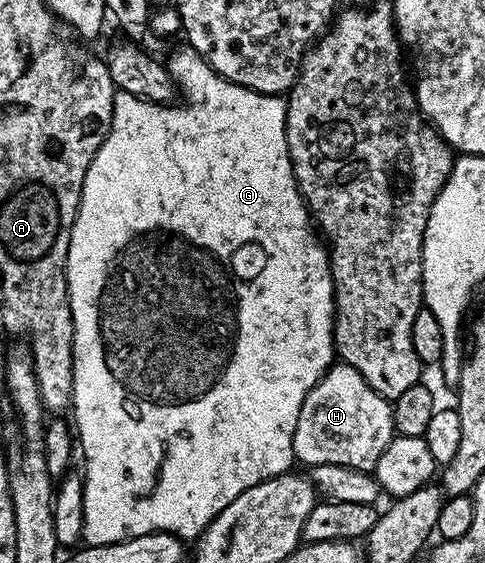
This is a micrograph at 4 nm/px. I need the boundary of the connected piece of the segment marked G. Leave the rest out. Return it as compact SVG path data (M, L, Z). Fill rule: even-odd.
M181 46L181 48L180 48L180 49L178 49L178 50L177 50L177 52L176 52L176 53L174 53L174 54L173 54L173 56L172 56L172 57L170 57L170 58L169 58L169 60L168 60L168 61L167 61L167 60L166 60L166 67L167 67L167 70L168 70L168 73L170 73L170 74L171 74L171 76L172 76L172 78L173 78L173 80L175 80L175 82L176 82L176 87L177 87L177 89L179 89L179 91L180 91L180 92L181 92L181 93L182 93L182 100L183 100L183 96L184 96L184 104L180 104L180 103L181 103L181 102L176 102L176 103L173 103L173 104L172 104L172 105L171 105L171 106L169 106L169 105L167 105L167 104L155 104L155 103L154 103L154 102L150 102L150 101L149 101L149 100L143 100L143 99L142 99L142 98L138 98L138 97L137 97L137 96L135 96L135 95L134 95L134 94L126 94L126 93L125 93L125 92L121 92L121 91L117 91L117 94L116 94L116 97L115 97L115 98L114 98L114 114L113 114L113 115L112 115L112 125L111 125L111 126L110 126L110 130L109 130L109 131L108 131L108 133L107 133L107 134L106 134L106 138L105 138L105 139L104 139L104 141L103 141L103 142L102 142L102 146L101 146L101 147L100 147L100 149L99 149L99 150L98 150L98 154L94 154L94 162L90 162L90 170L89 170L89 171L88 171L88 173L87 173L87 174L86 174L86 178L85 178L85 179L84 179L84 185L83 185L83 186L82 186L82 198L81 198L81 199L80 199L80 209L79 209L79 210L78 210L78 214L77 214L77 215L76 215L76 221L75 221L75 222L74 222L74 226L73 226L73 227L72 227L72 233L71 233L71 234L70 234L70 250L69 250L69 251L68 251L68 267L67 267L67 269L66 269L66 271L67 271L67 274L68 274L68 305L69 305L69 306L70 306L70 310L71 310L71 311L72 311L72 321L73 321L73 322L74 322L74 342L73 342L73 343L72 343L72 349L73 349L73 350L74 350L74 390L73 390L73 391L72 391L72 407L71 407L71 411L72 411L72 412L73 412L73 413L75 413L75 412L76 412L76 422L75 422L75 420L74 420L74 432L75 432L75 435L76 435L76 436L77 436L77 437L78 437L78 448L79 448L79 451L80 451L80 448L81 448L81 450L82 450L82 451L84 451L84 468L83 468L83 467L82 467L82 475L83 475L83 477L84 477L84 521L83 521L83 522L82 522L82 530L83 530L83 531L84 531L84 534L83 534L83 537L82 537L82 540L83 540L83 543L84 543L84 544L85 544L85 545L88 545L88 546L106 546L106 545L107 545L107 544L120 544L120 543L121 543L121 542L123 542L123 541L124 541L124 540L129 540L129 539L130 539L130 538L138 538L138 537L139 537L139 536L145 536L145 535L146 535L146 534L150 534L150 533L151 533L151 532L169 532L169 533L170 533L170 535L171 535L171 536L179 536L179 537L180 537L180 539L181 539L181 540L183 540L183 541L185 541L185 542L192 542L192 541L195 541L195 539L196 539L196 537L197 537L197 536L200 536L200 535L202 535L202 533L204 533L204 531L205 531L205 530L206 530L206 526L207 526L207 525L208 525L208 524L209 524L209 523L210 523L210 522L211 522L211 521L212 521L212 519L213 519L213 518L214 518L214 517L215 517L215 516L217 516L217 515L218 515L218 514L222 514L222 510L226 510L226 506L230 506L230 502L234 502L234 498L238 498L238 494L242 494L242 493L243 493L243 492L245 492L245 491L246 491L246 490L250 490L250 486L254 486L254 485L255 485L255 484L261 484L261 483L262 483L262 482L263 482L263 481L264 481L264 480L269 480L269 479L270 479L270 478L274 478L274 477L275 477L275 476L282 476L282 475L285 475L285 473L287 473L287 472L288 472L288 471L289 471L289 469L291 469L291 468L288 468L288 467L290 467L290 466L291 466L291 464L294 464L294 461L295 461L295 460L296 460L296 455L295 455L295 454L294 454L294 430L295 430L295 429L296 429L296 427L297 427L297 426L298 426L298 414L299 414L299 413L300 413L300 411L301 411L301 410L302 410L302 402L306 402L306 394L310 394L310 390L311 390L311 389L312 389L312 388L313 388L313 387L314 387L314 386L315 386L315 384L317 384L317 382L319 382L319 381L320 381L320 379L321 379L321 378L322 378L322 377L324 377L324 376L325 376L325 375L326 375L326 373L327 373L327 372L328 372L328 370L329 370L329 368L331 368L331 367L332 367L332 365L333 365L333 363L334 363L334 357L335 357L335 356L336 356L336 346L335 346L335 344L333 344L333 343L332 343L332 323L334 323L334 321L335 321L335 320L336 320L336 295L335 295L335 294L334 294L334 290L333 290L333 289L332 289L332 265L331 265L331 264L329 264L329 263L328 263L328 250L327 250L327 247L325 247L325 245L324 245L324 244L323 244L323 243L322 243L322 240L321 240L321 237L320 237L320 236L319 236L319 235L317 235L317 233L316 233L316 232L315 232L315 231L314 231L314 224L313 224L313 221L312 221L312 220L311 220L311 219L310 219L310 213L309 213L309 210L308 210L308 205L307 205L307 204L305 204L305 202L304 202L304 197L303 197L303 196L301 196L301 194L300 194L300 187L299 187L299 186L298 186L298 185L296 185L296 175L295 175L295 174L293 174L293 172L292 172L292 163L291 163L291 162L290 162L290 154L289 154L289 153L288 153L288 147L287 147L287 146L286 146L286 110L287 110L287 109L288 109L288 106L287 106L287 103L286 103L286 100L285 100L285 97L284 97L284 96L283 96L283 95L279 95L279 96L271 96L271 95L270 95L270 94L262 94L262 93L261 93L261 92L255 92L255 91L254 91L254 90L250 90L250 89L249 89L249 88L247 88L247 87L246 87L246 86L238 86L238 85L237 85L237 84L235 84L235 83L234 83L234 82L230 82L230 81L229 81L229 80L227 80L227 79L226 79L226 78L222 78L222 77L221 77L221 76L220 76L220 75L218 75L218 74L217 74L217 73L216 73L216 72L215 72L215 71L214 71L214 70L213 70L213 68L212 68L212 67L210 67L210 66L209 66L209 64L207 64L207 62L206 62L206 61L204 61L204 59L203 59L203 58L202 58L202 57L201 57L201 56L199 56L199 54L198 54L198 53L197 53L197 52L196 52L196 51L195 51L195 50L194 50L194 49L193 49L193 48L190 48L190 47L187 47L187 46Z

